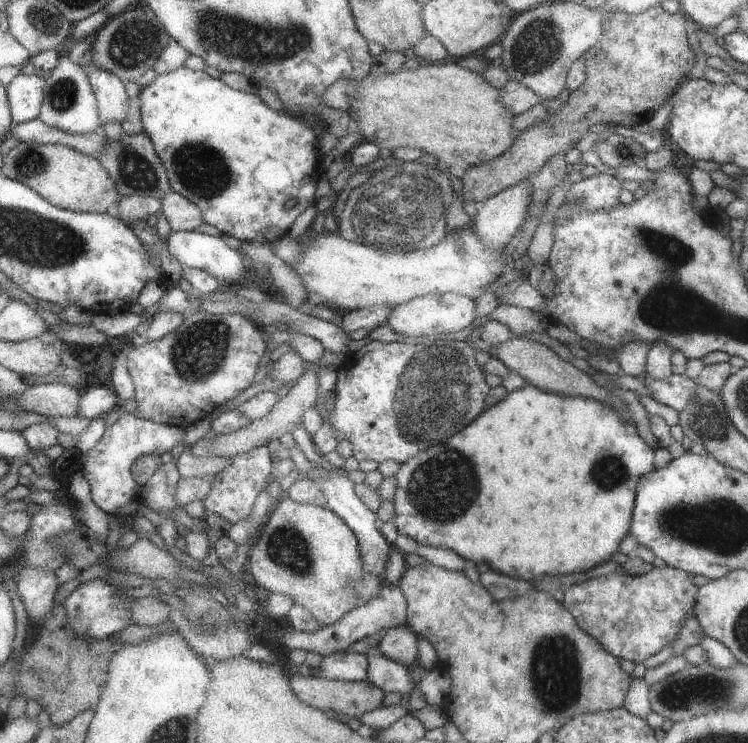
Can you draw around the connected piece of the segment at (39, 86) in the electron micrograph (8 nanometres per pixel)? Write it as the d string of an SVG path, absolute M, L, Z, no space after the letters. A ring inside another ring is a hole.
M15 71L6 86L6 98L12 123L36 119L43 99L44 80L32 74L25 76Z

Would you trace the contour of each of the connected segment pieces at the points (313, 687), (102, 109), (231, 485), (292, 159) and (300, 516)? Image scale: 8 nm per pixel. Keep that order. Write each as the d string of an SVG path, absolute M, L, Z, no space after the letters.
M299 674L289 677L288 686L295 697L312 708L327 712L332 710L338 713L342 719L347 717L358 718L366 711L381 707L385 698L385 692L366 681L343 681L343 680L317 680L311 675L303 677Z
M91 59L87 65L82 67L82 70L87 76L91 90L93 90L99 124L121 123L123 116L125 116L125 110L127 110L128 97L125 94L125 84L117 76L113 76L111 72L95 68L91 64Z
M265 445L234 455L231 462L219 471L219 474L215 474L211 490L207 492L207 496L202 500L205 517L217 514L219 518L223 518L229 524L239 522L241 518L244 518L252 509L260 490L263 490L263 486L270 482L271 463L269 450Z
M177 68L171 72L161 74L153 78L145 88L141 89L138 94L139 111L142 130L149 136L152 150L155 152L159 162L163 166L169 188L176 191L182 198L197 206L203 223L215 227L224 235L233 237L238 241L271 243L272 241L283 237L291 222L306 210L312 204L315 195L317 181L324 175L319 164L320 153L317 152L318 136L312 125L307 124L303 118L297 115L291 115L284 110L277 111L266 106L255 94L246 94L241 90L233 90L225 86L221 80L210 78L205 72L193 72L187 68Z
M284 496L272 506L246 560L255 588L289 598L293 605L310 613L320 627L335 624L354 608L353 582L368 575L359 560L353 532L333 512L311 504L295 504Z

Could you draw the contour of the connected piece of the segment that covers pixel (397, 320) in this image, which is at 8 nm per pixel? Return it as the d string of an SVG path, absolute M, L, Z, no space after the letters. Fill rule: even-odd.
M453 292L428 293L397 304L389 312L384 324L389 326L394 333L416 341L458 332L469 326L474 319L475 302L469 296Z

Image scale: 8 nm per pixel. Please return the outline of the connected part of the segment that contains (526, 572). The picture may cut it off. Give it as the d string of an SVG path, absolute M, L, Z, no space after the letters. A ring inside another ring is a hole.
M525 383L521 388L507 391L507 394L496 404L486 406L476 418L463 426L461 432L449 436L445 442L433 444L417 452L415 456L399 464L399 468L393 474L395 491L390 501L394 511L393 526L398 535L411 538L419 545L452 550L464 560L472 561L474 564L485 562L494 572L505 574L510 578L515 576L517 579L529 582L533 580L531 576L539 576L539 574L553 574L568 579L582 577L584 571L608 561L617 551L621 540L627 535L637 482L643 474L654 470L654 454L655 449L649 447L645 440L639 437L635 425L631 421L623 420L613 406L599 402L595 398L545 392L541 388Z

